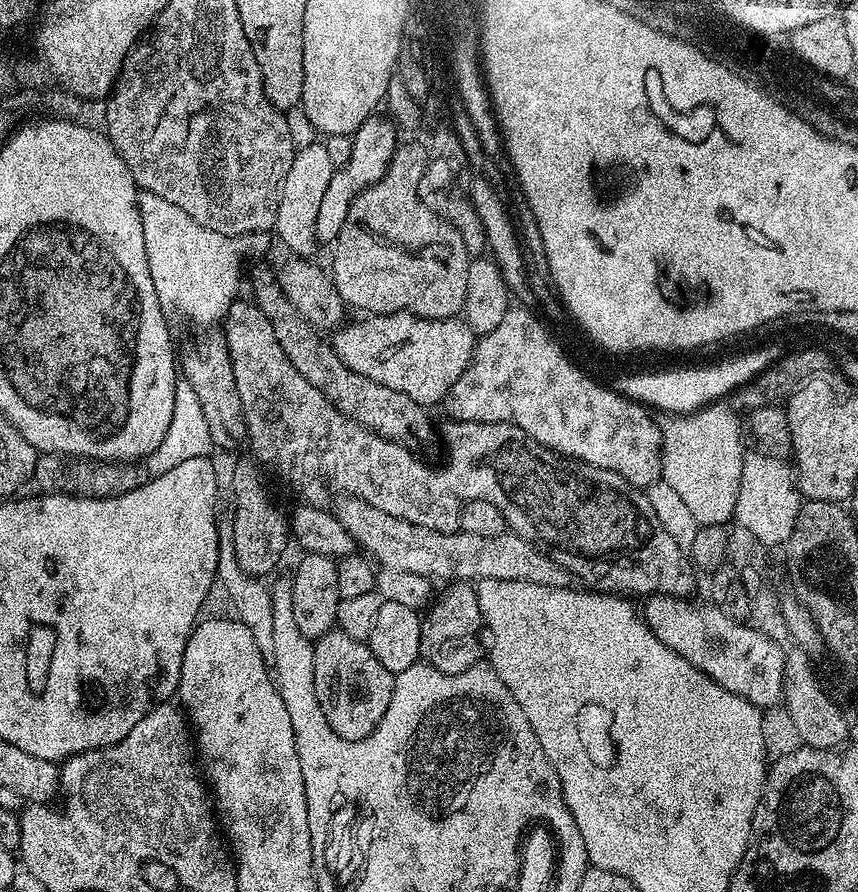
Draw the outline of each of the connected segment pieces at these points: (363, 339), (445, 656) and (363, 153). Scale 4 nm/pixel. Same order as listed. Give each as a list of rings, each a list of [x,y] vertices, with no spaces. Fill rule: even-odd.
[[[390,312],[360,319],[364,320],[358,321],[357,324],[345,323],[331,333],[332,351],[342,362],[342,366],[350,366],[354,374],[362,374],[362,378],[370,378],[370,382],[390,386],[390,390],[398,390],[406,394],[406,398],[414,398],[414,402],[425,406],[433,406],[432,404],[438,403],[439,400],[441,403],[447,397],[454,382],[458,382],[458,378],[472,361],[476,349],[476,333],[460,318],[427,320],[414,315],[413,312]]]
[[[452,582],[445,588],[447,589],[433,599],[421,617],[419,650],[425,663],[453,676],[481,661],[483,656],[478,638],[480,632],[482,636],[484,627],[477,589],[466,582]]]
[[[373,114],[352,135],[350,159],[346,166],[335,169],[328,186],[324,191],[318,214],[314,237],[317,243],[331,245],[335,243],[338,234],[341,233],[342,225],[349,213],[349,207],[357,193],[378,181],[388,171],[389,162],[396,152],[400,138],[398,138],[398,126],[387,115]]]

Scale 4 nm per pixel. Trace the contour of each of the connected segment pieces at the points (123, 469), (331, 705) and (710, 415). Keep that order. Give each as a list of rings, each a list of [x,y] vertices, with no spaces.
[[[57,452],[37,455],[34,484],[54,496],[78,498],[114,498],[138,490],[149,479],[148,469],[140,462],[113,462],[85,456],[59,456]]]
[[[333,630],[322,634],[312,645],[314,650],[314,694],[318,694],[318,702],[322,706],[322,714],[326,714],[326,722],[344,740],[361,740],[369,736],[382,722],[382,714],[386,714],[386,706],[390,706],[392,681],[394,674],[374,658],[367,643],[350,638],[350,634]]]
[[[705,406],[689,413],[657,417],[662,434],[662,480],[683,499],[700,526],[725,525],[735,515],[742,462],[746,451],[738,446],[736,420],[726,408]]]

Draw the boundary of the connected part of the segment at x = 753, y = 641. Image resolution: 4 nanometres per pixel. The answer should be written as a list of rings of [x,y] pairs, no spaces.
[[[649,595],[644,601],[642,615],[648,629],[674,654],[686,658],[699,672],[704,672],[718,686],[746,698],[755,708],[769,710],[781,703],[784,694],[785,653],[776,649],[776,644],[767,631],[748,622],[730,618],[713,605],[698,606],[692,600],[666,596]]]

